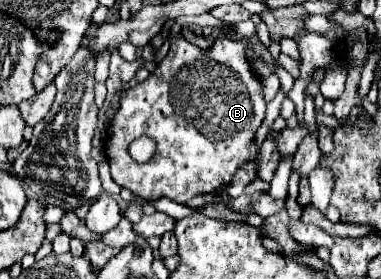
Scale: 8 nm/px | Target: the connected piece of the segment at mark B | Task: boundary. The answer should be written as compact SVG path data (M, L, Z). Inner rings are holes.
M182 36L172 38L170 52L156 64L156 70L144 82L122 92L120 108L106 138L106 156L114 182L130 188L144 200L158 200L160 196L166 196L180 204L186 204L198 194L216 192L228 186L234 174L250 162L250 144L266 116L262 88L260 78L252 72L250 62L244 56L242 42L222 38L216 40L212 48L202 50ZM138 136L148 136L156 142L156 154L146 164L136 164L128 154L128 144Z

